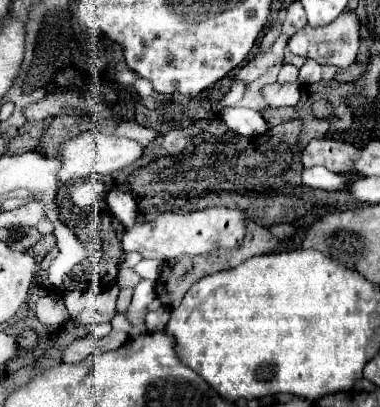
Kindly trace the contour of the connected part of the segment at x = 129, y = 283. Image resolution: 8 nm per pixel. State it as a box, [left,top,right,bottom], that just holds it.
[118,267,140,287]

